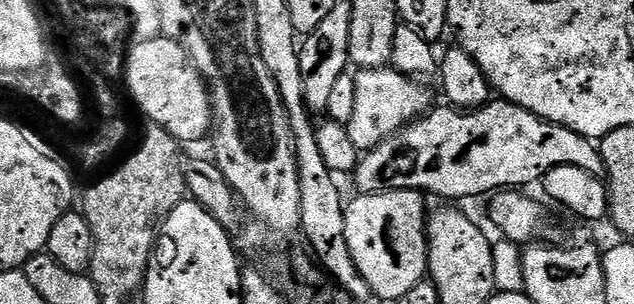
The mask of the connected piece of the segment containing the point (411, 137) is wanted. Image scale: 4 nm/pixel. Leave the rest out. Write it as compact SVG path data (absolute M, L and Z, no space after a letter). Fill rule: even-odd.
M494 98L476 109L444 106L434 106L421 118L400 127L378 147L364 152L351 175L358 187L356 190L367 195L374 195L376 191L420 191L430 196L438 195L441 201L457 201L453 199L473 199L476 195L489 197L506 189L529 189L532 183L540 184L545 174L556 167L578 167L598 177L605 175L605 162L594 140L558 123L540 119L535 113L503 98Z

